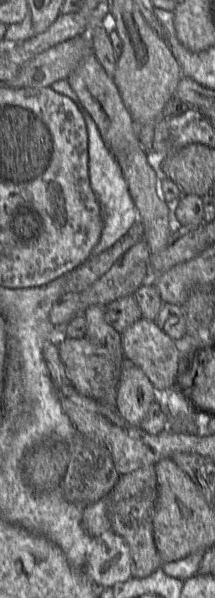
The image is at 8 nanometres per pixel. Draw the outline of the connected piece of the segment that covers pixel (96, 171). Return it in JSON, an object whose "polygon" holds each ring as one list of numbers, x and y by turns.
{"polygon":[[58,80,52,83,49,87,57,93,63,94,70,98,76,104,86,123,88,135,88,171,90,185,101,205,103,213,102,233,98,243,93,248,91,253,91,257,98,256,113,246,129,231,129,229,139,219,138,212,131,198,126,180,116,158,107,148,100,135,96,123,80,102,78,96,71,88,68,80]]}

